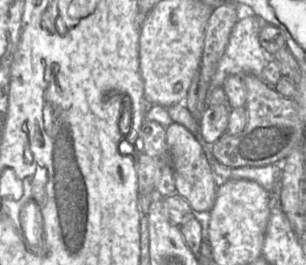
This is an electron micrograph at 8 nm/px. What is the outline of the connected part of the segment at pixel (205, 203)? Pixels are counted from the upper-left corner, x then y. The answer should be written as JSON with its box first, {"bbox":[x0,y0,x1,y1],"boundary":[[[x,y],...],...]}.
{"bbox":[166,122,220,213],"boundary":[[[173,122],[166,127],[166,142],[174,173],[176,193],[189,203],[195,213],[210,212],[215,203],[220,180],[215,177],[197,137],[183,125]]]}

